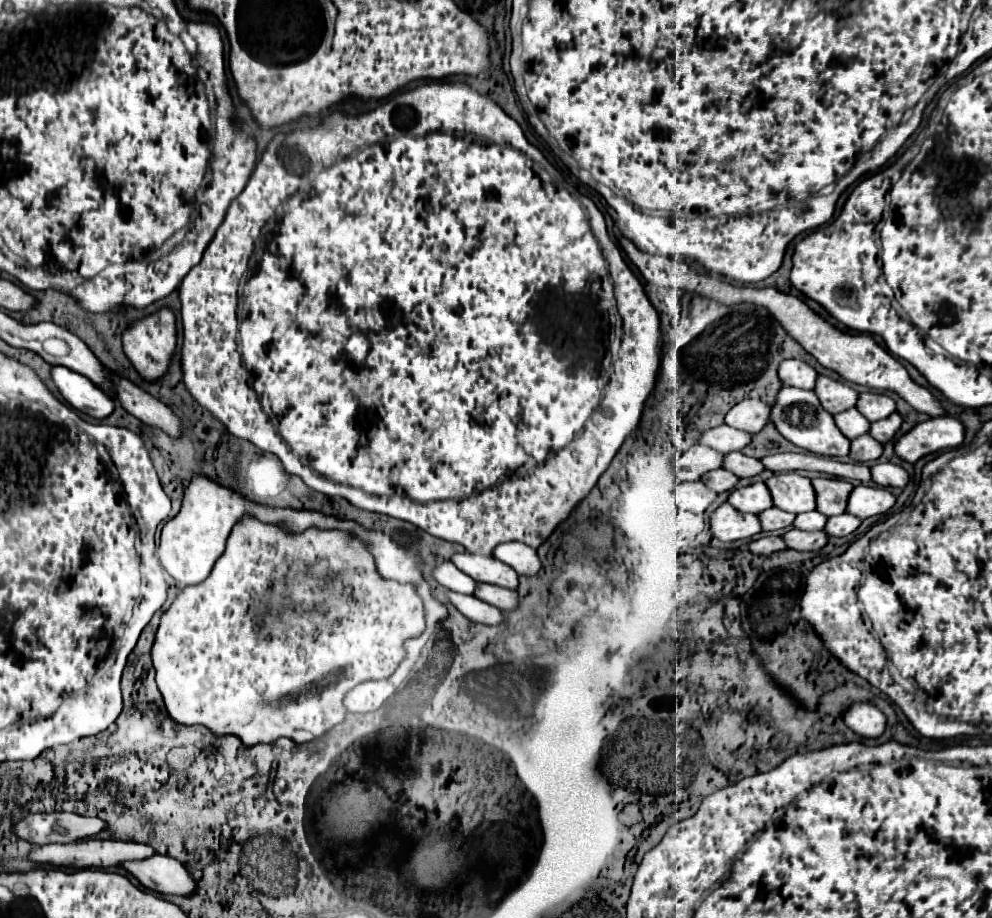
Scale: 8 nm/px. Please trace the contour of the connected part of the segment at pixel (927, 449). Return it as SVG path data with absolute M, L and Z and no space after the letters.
M936 417L918 423L912 431L896 441L894 451L908 463L938 453L942 449L954 449L964 441L964 425L956 417Z

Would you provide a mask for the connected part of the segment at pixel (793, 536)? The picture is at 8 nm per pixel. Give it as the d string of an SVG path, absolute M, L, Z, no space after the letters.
M790 529L784 535L784 541L790 549L796 551L818 551L828 543L828 533L826 531L798 531Z

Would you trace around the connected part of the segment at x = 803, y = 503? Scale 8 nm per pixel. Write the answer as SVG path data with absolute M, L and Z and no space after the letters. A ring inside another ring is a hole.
M780 473L766 481L774 505L788 513L806 513L816 509L816 491L808 477L798 473Z

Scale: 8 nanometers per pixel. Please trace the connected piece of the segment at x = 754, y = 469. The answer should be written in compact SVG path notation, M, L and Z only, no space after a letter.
M730 453L730 455L726 455L724 469L732 471L738 477L754 477L764 471L764 465L754 457L746 457L742 453Z

